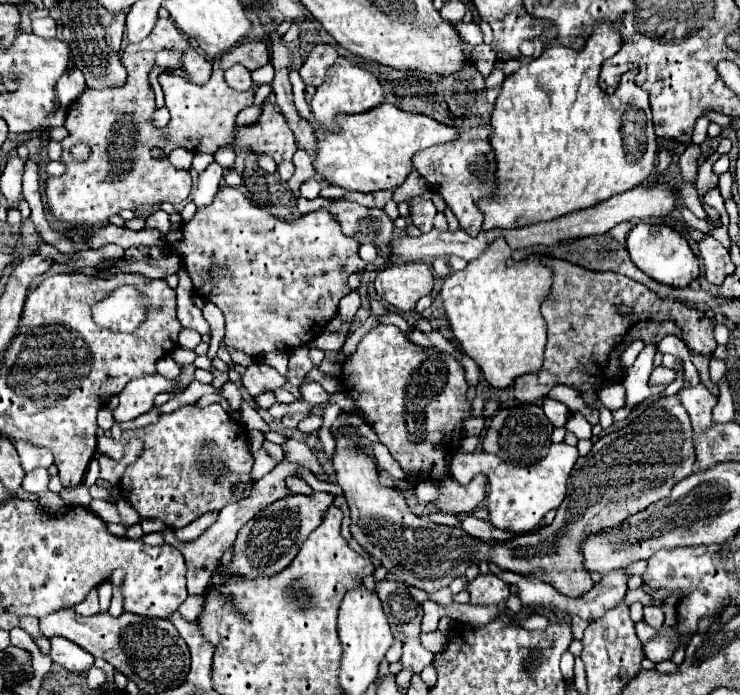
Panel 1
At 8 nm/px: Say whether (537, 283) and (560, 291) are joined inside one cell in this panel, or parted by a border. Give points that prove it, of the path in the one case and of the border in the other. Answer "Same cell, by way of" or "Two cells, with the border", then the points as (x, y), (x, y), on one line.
Two cells, with the border (541, 369), (546, 346), (546, 322), (541, 314), (540, 305), (549, 295), (552, 286), (551, 269), (541, 261), (545, 254)

